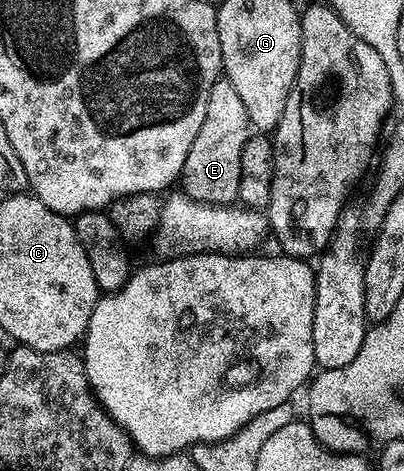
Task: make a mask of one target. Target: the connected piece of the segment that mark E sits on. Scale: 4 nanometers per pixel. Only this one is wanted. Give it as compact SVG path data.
M219 79L212 87L212 95L208 95L204 124L200 126L192 148L188 150L188 159L184 159L181 192L209 205L235 204L240 191L240 157L251 132L248 111L244 111L244 102L240 100L239 93L232 87L232 83Z

